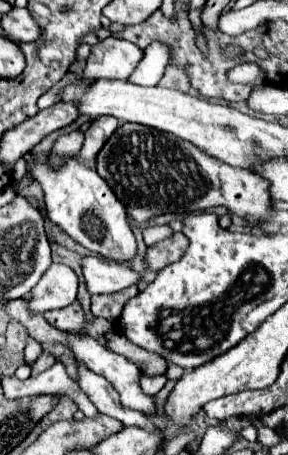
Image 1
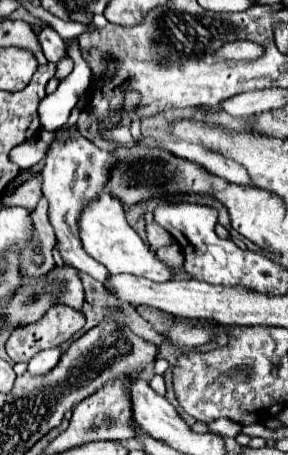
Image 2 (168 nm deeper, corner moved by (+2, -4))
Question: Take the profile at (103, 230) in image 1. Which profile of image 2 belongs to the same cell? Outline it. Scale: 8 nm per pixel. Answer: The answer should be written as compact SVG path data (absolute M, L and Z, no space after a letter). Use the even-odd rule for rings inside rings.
M105 190L99 192L93 200L89 200L83 206L83 210L79 214L79 220L77 220L77 230L79 230L79 240L85 248L85 252L91 258L95 258L97 262L101 262L111 274L127 272L127 274L149 278L153 282L171 280L173 270L155 258L155 252L151 252L149 246L127 224L125 216L123 216L121 202L117 202L117 198L113 198Z

